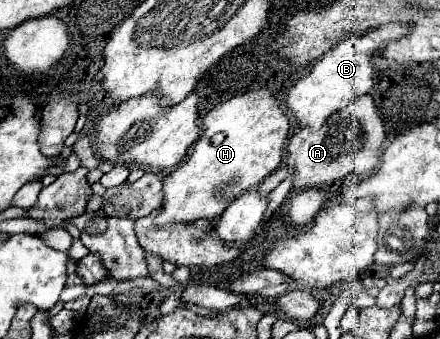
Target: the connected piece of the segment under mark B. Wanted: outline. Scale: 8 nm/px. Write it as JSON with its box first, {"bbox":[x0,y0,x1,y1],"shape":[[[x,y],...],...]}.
{"bbox":[286,23,410,129],"shape":[[[388,23],[388,25],[382,25],[378,29],[368,31],[362,37],[348,37],[348,39],[340,41],[334,49],[330,49],[326,55],[322,55],[314,63],[312,71],[304,79],[296,81],[296,85],[288,93],[286,107],[294,113],[298,123],[308,125],[312,129],[320,129],[324,125],[324,121],[334,111],[344,109],[354,97],[360,97],[372,89],[372,85],[374,85],[374,81],[372,81],[372,77],[374,77],[372,57],[386,43],[406,35],[406,31],[410,31],[410,27],[406,23]]]}

